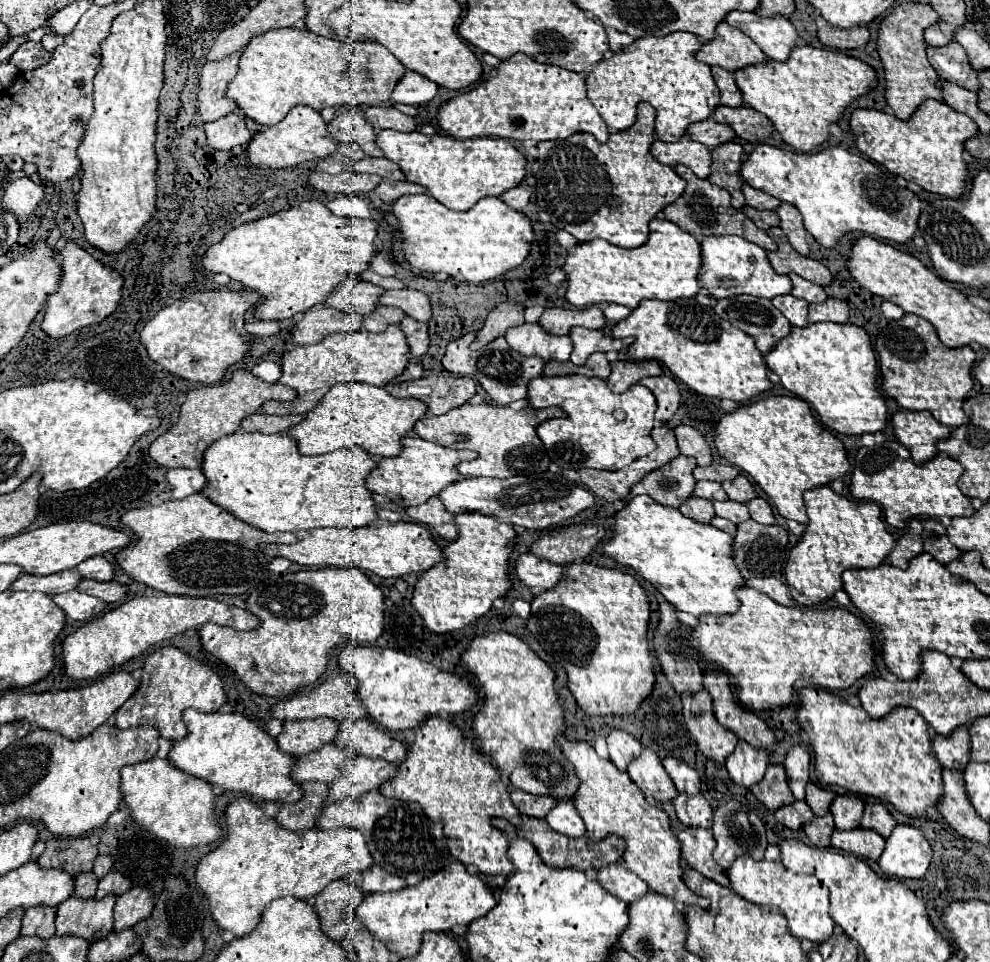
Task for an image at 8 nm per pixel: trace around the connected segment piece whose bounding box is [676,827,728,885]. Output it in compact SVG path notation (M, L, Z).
M680 829L676 833L680 845L682 845L682 859L698 869L702 875L718 881L718 883L728 883L724 871L714 863L712 859L712 849L716 847L712 831L710 829Z

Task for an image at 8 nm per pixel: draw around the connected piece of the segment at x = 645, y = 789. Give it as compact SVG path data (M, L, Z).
M648 747L636 761L632 761L632 765L628 765L628 775L642 789L642 793L654 801L672 801L678 795L672 779L662 767L662 761Z

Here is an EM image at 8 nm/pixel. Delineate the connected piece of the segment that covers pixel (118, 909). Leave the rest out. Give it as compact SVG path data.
M134 887L120 895L114 905L114 931L124 931L134 927L138 921L150 917L154 901L150 899L152 893L148 889Z

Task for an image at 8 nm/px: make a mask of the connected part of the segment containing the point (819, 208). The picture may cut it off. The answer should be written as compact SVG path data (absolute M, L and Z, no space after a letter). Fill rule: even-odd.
M758 143L754 151L748 155L748 159L740 167L740 177L772 197L780 201L792 203L804 219L804 229L824 247L834 247L838 237L846 231L860 231L864 235L876 237L876 239L886 239L886 241L896 241L896 243L906 243L912 239L916 233L916 221L920 215L920 199L904 187L898 187L894 177L886 177L884 171L876 165L864 159L862 155L848 153L846 149L834 145L826 147L822 151L814 153L794 153L794 151L784 151L774 145Z

